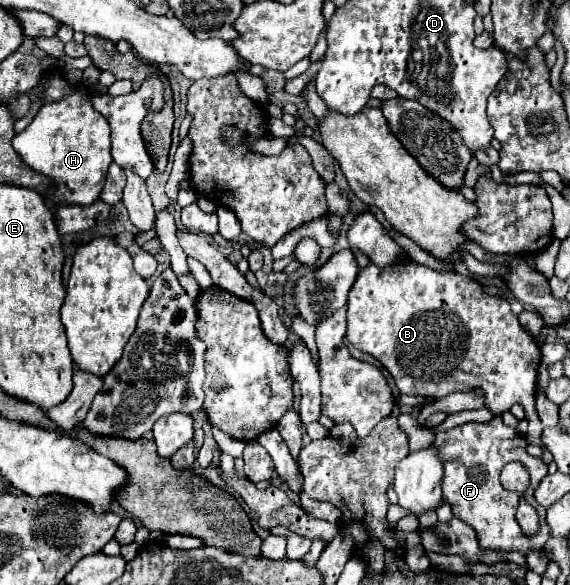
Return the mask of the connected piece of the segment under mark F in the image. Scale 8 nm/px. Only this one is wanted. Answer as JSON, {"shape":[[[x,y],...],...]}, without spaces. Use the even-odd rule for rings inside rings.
{"shape":[[[495,416],[493,420],[483,422],[483,424],[467,422],[467,424],[451,428],[451,430],[443,430],[443,434],[435,434],[435,442],[431,444],[431,448],[437,450],[437,454],[443,462],[443,498],[445,498],[445,502],[451,504],[453,516],[457,516],[459,520],[467,522],[469,526],[473,526],[477,530],[479,544],[483,548],[493,548],[497,552],[519,550],[519,552],[527,554],[529,550],[541,550],[541,546],[549,538],[549,526],[545,522],[547,510],[541,504],[537,504],[537,500],[533,496],[537,484],[547,474],[547,464],[541,458],[529,456],[525,452],[525,446],[527,446],[525,438],[519,436],[517,430],[503,424],[503,420],[499,416]],[[513,460],[521,462],[531,474],[531,484],[525,492],[525,500],[537,510],[539,522],[541,522],[539,532],[531,534],[531,536],[525,534],[515,520],[519,496],[515,492],[507,492],[499,484],[501,468]]]}

